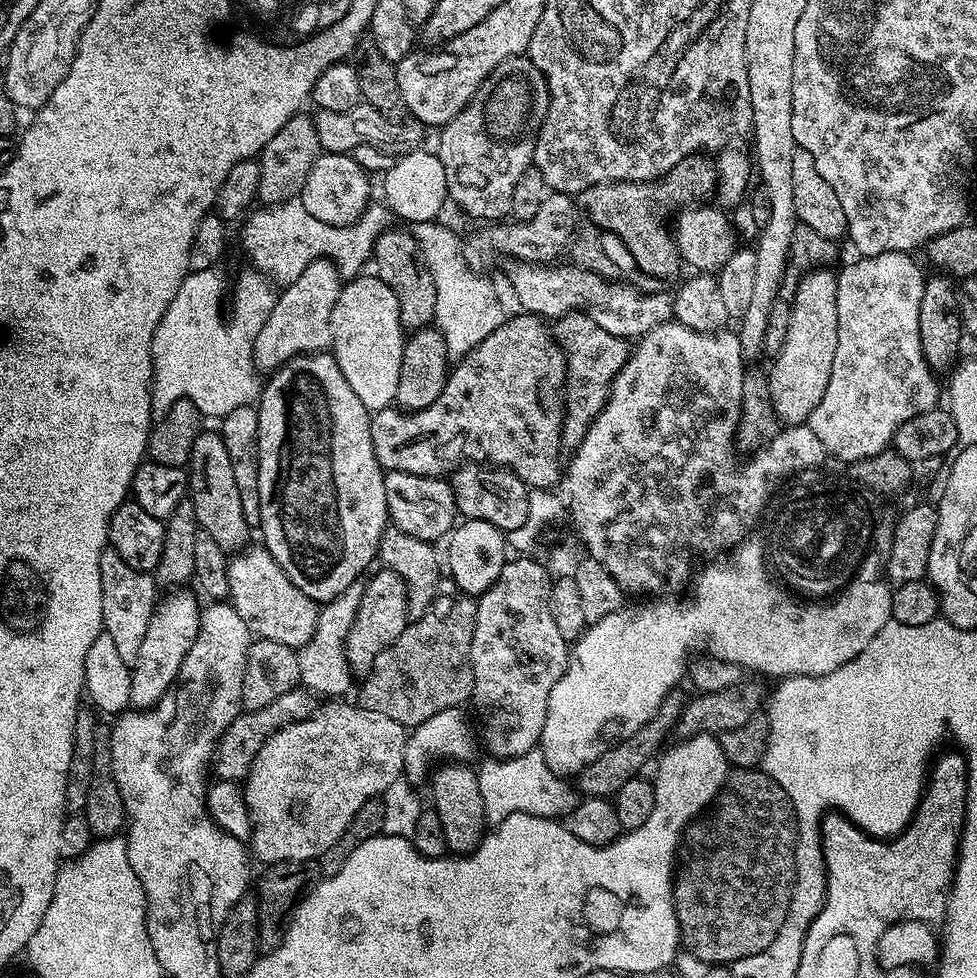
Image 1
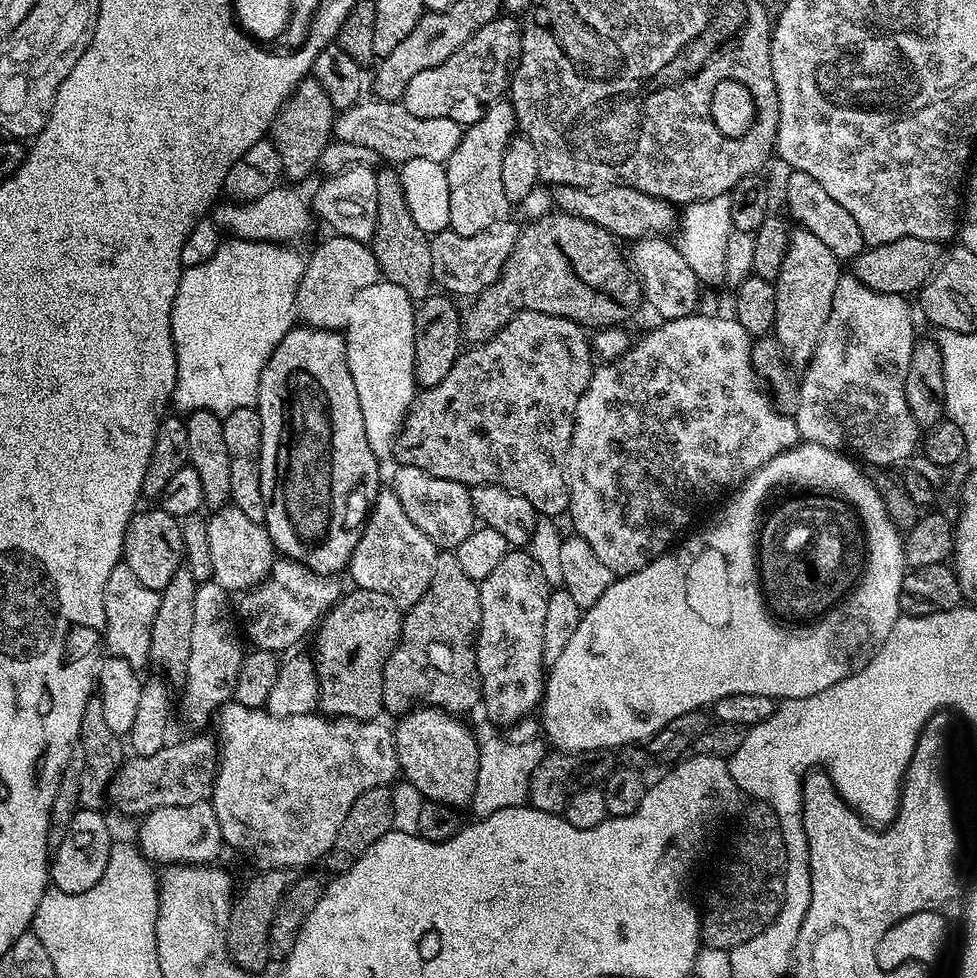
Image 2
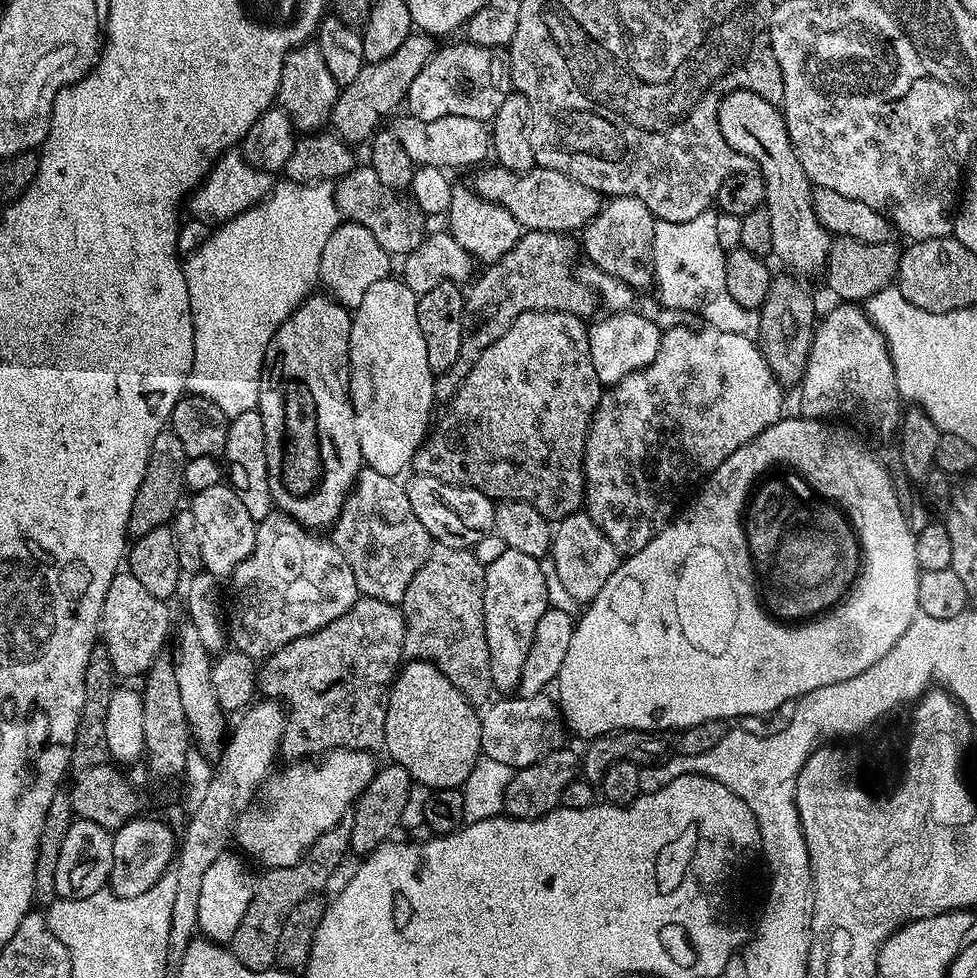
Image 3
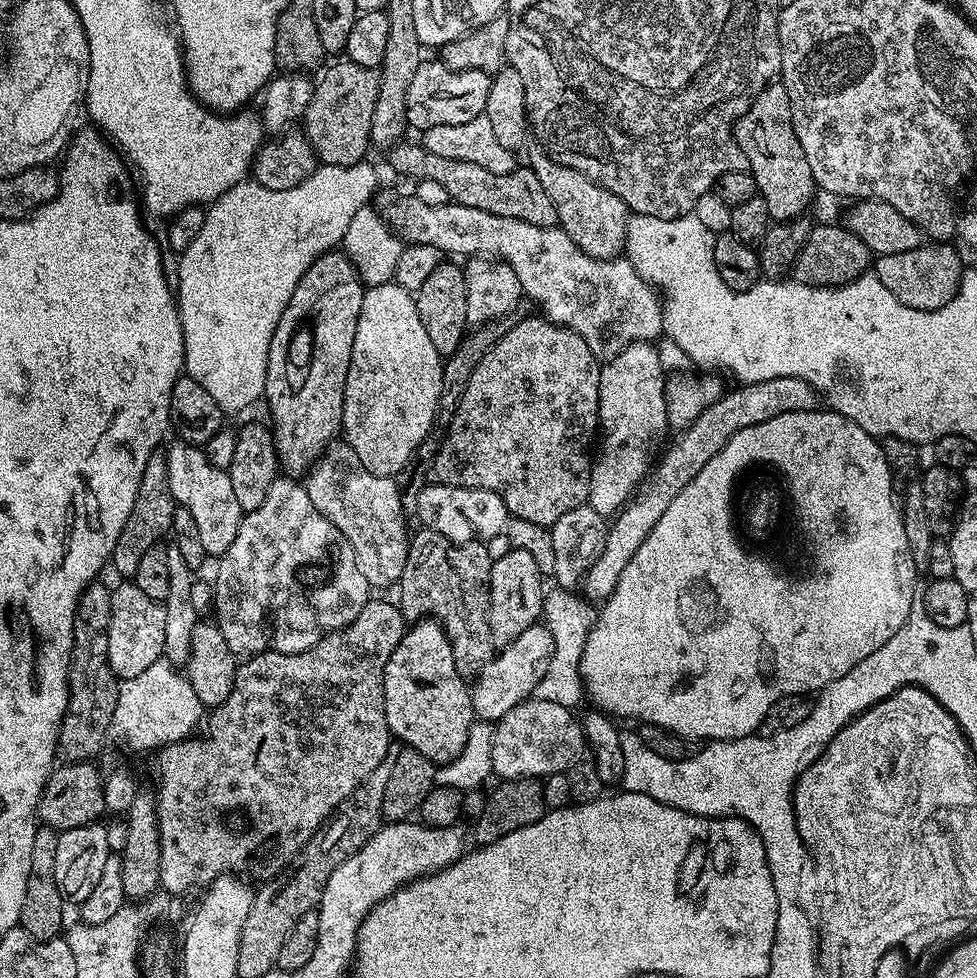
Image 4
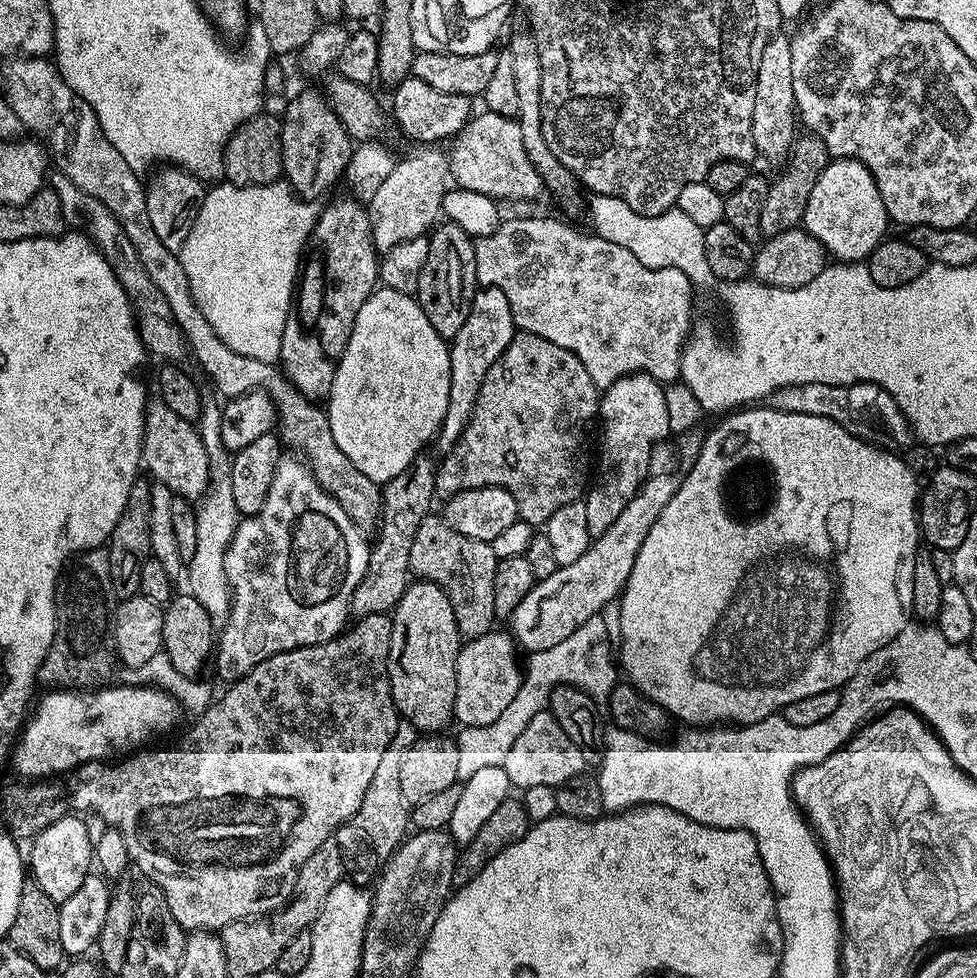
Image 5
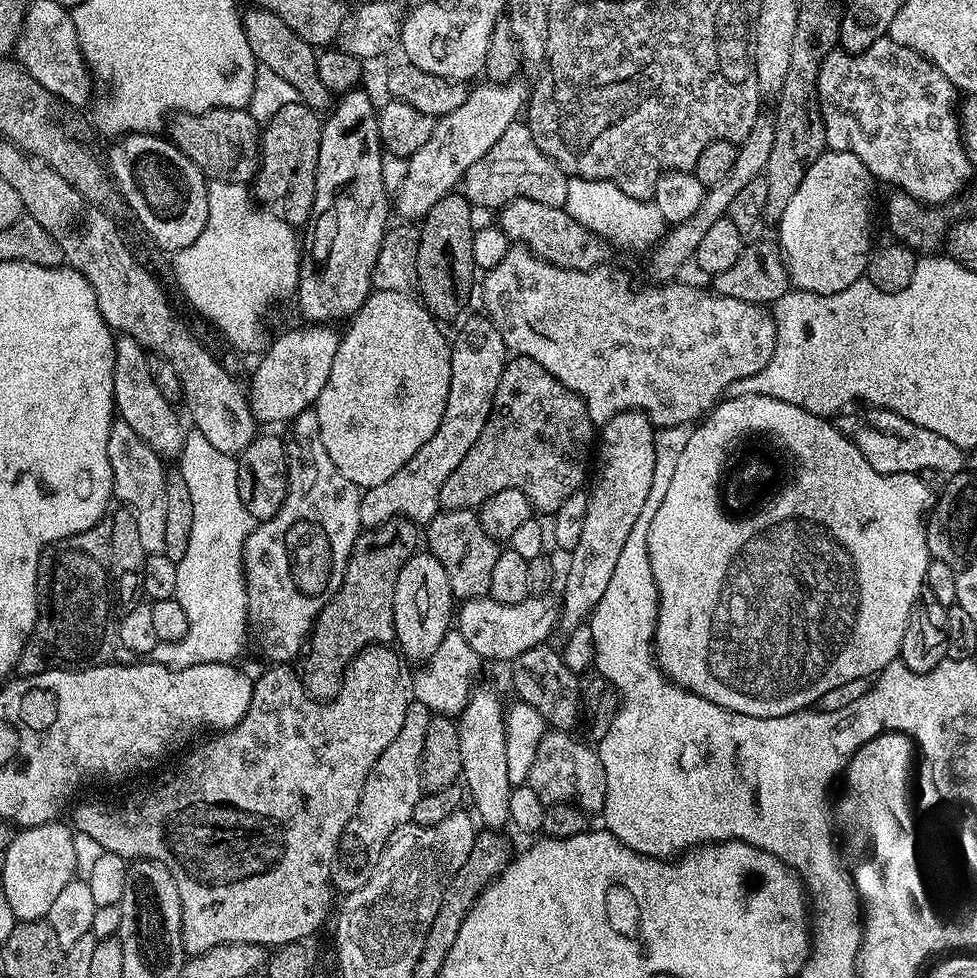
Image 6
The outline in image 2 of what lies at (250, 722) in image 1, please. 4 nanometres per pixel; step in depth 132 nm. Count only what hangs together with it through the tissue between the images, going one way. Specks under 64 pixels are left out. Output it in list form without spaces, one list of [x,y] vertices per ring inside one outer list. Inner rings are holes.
[[[192,734],[189,740],[177,744],[168,742],[150,757],[133,755],[117,768],[106,797],[124,816],[143,818],[148,813],[166,806],[194,806],[194,802],[211,801],[216,785],[216,771],[220,765],[218,744],[204,734]]]

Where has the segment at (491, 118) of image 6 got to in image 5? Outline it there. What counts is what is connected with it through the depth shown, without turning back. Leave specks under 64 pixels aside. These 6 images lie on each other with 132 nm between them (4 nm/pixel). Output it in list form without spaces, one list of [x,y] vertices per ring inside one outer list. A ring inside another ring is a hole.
[[[424,146],[416,152],[413,156],[408,156],[405,160],[397,159],[392,165],[390,175],[386,178],[386,182],[382,182],[382,186],[378,186],[378,190],[374,190],[374,194],[370,198],[370,215],[372,217],[372,240],[376,244],[377,253],[383,254],[389,252],[394,246],[398,246],[402,242],[406,242],[410,238],[418,238],[425,235],[441,219],[442,205],[444,203],[444,193],[449,191],[450,188],[450,173],[448,170],[448,157],[443,151],[439,152],[439,147],[436,146]]]

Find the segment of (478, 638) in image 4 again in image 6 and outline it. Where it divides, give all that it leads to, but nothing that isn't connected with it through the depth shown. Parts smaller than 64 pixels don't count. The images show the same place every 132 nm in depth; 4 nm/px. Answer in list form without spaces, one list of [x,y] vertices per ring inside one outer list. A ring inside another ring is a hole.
[[[471,508],[441,510],[433,520],[428,521],[426,531],[427,551],[438,558],[438,562],[442,562],[442,570],[446,570],[446,578],[450,578],[453,597],[460,602],[487,597],[490,574],[498,555],[498,544],[490,538],[490,534],[486,534],[486,530],[482,530],[479,515]]]

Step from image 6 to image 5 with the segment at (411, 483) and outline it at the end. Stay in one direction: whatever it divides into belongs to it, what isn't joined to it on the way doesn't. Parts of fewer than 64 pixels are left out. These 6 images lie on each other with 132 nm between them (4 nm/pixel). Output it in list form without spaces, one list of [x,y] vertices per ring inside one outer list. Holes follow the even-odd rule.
[[[481,287],[470,306],[470,314],[466,314],[466,322],[462,322],[462,330],[458,330],[458,334],[450,341],[450,402],[446,406],[446,414],[438,433],[441,453],[452,449],[462,430],[466,430],[470,414],[474,410],[474,402],[478,402],[478,390],[482,390],[482,382],[486,382],[490,366],[498,362],[502,350],[510,346],[517,331],[514,318],[510,314],[510,302],[506,302],[506,294],[502,294],[502,290],[497,288]]]

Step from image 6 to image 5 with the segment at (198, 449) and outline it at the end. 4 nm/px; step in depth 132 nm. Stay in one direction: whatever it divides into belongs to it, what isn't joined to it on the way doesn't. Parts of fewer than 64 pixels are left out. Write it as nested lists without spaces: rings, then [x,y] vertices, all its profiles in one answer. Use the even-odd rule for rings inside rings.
[[[215,399],[204,400],[197,425],[206,449],[207,460],[210,462],[211,478],[208,489],[201,497],[197,507],[197,549],[194,550],[194,556],[190,563],[186,565],[186,576],[188,572],[189,593],[198,598],[202,606],[206,606],[213,621],[222,622],[227,619],[231,604],[231,592],[225,570],[225,554],[236,533],[240,515],[237,507],[234,506],[233,487],[230,479],[232,454],[226,450],[225,442],[222,440],[221,426],[224,404],[221,399]]]

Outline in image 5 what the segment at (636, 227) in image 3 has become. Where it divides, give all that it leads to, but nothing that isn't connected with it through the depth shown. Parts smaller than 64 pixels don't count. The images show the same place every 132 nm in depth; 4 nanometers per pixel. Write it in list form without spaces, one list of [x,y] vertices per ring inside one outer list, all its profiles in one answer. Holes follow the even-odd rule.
[[[523,31],[514,33],[506,44],[506,51],[510,53],[514,65],[514,79],[516,79],[518,93],[518,114],[514,119],[522,130],[522,146],[526,146],[526,154],[530,158],[530,162],[534,162],[534,170],[538,170],[545,189],[549,193],[552,191],[560,200],[572,200],[576,196],[578,181],[570,170],[566,170],[566,166],[562,166],[558,162],[558,158],[554,158],[554,154],[546,146],[546,138],[542,138],[542,110],[540,109],[542,58],[538,54],[536,39],[532,36],[531,31]]]

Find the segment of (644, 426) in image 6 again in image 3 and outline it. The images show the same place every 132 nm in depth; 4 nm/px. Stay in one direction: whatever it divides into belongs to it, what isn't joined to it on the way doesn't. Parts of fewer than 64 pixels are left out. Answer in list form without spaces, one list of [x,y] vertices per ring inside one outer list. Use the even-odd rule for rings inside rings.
[[[625,310],[605,315],[605,320],[594,323],[588,330],[590,342],[590,358],[594,362],[594,370],[598,374],[601,385],[617,384],[626,374],[642,370],[654,362],[654,354],[658,354],[662,328],[659,328],[648,316],[637,310]]]

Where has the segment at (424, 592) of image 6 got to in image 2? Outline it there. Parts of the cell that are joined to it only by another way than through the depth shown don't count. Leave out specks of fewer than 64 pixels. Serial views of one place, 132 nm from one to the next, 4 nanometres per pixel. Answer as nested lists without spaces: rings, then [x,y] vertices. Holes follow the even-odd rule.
[[[417,706],[411,712],[399,717],[400,725],[395,725],[396,753],[400,763],[400,772],[418,791],[425,801],[434,804],[448,804],[457,810],[464,810],[471,805],[474,798],[474,786],[478,786],[478,762],[480,761],[480,744],[476,736],[463,724],[463,719],[441,708]]]

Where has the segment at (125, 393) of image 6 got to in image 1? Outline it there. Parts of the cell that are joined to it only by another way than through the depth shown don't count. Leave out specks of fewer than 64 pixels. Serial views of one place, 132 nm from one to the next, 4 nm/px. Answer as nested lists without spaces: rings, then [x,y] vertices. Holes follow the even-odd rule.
[[[263,546],[245,547],[235,553],[228,562],[230,590],[228,600],[238,610],[238,618],[246,622],[253,637],[262,640],[282,642],[282,646],[302,649],[311,640],[318,626],[320,608],[317,601],[312,600],[274,562],[274,558]]]

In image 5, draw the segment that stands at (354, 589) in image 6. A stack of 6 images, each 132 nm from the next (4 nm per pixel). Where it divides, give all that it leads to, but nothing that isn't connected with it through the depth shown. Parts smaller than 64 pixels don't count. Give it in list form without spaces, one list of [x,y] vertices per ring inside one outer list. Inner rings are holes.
[[[421,454],[414,458],[414,462],[409,468],[402,470],[402,474],[398,474],[398,478],[390,478],[390,482],[383,485],[380,519],[378,531],[375,533],[377,536],[376,540],[374,536],[370,544],[366,574],[362,578],[358,590],[354,590],[351,611],[353,617],[361,618],[379,612],[391,613],[408,588],[410,583],[410,546],[414,546],[414,534],[418,534],[418,526],[422,526],[424,519],[433,511],[432,500],[434,501],[436,496],[436,469],[437,465],[434,460],[432,464],[428,454]]]

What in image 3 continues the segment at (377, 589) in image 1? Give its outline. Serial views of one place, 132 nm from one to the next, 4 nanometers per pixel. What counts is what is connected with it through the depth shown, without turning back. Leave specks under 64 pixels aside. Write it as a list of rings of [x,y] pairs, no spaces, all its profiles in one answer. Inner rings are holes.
[[[360,596],[346,614],[334,618],[326,626],[306,634],[302,638],[294,638],[286,646],[282,646],[278,651],[272,653],[259,665],[258,668],[258,688],[265,697],[275,698],[286,705],[287,720],[285,722],[284,733],[281,736],[279,751],[288,755],[289,761],[295,762],[305,758],[316,758],[321,754],[332,751],[333,748],[363,748],[365,750],[376,750],[384,743],[384,727],[386,726],[386,706],[388,705],[388,691],[392,688],[392,681],[402,664],[404,656],[404,614],[397,605],[390,602],[382,602],[378,598]]]

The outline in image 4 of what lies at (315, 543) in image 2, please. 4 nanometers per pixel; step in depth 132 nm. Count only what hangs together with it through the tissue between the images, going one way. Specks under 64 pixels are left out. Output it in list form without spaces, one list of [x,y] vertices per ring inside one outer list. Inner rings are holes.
[[[343,251],[323,252],[302,274],[274,330],[262,400],[268,403],[272,415],[270,427],[279,467],[289,477],[303,477],[324,449],[341,435],[346,374],[365,291],[364,281]]]

